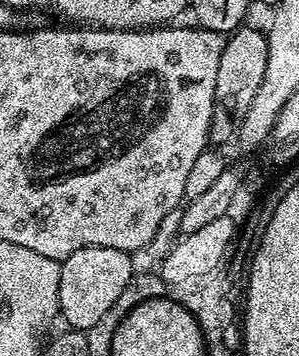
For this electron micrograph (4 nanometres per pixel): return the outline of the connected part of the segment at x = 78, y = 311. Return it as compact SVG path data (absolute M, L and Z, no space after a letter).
M86 247L77 249L59 263L61 285L59 286L59 315L68 328L77 331L88 331L91 327L99 327L105 312L117 301L117 297L129 285L133 268L132 256L125 251L108 247Z

